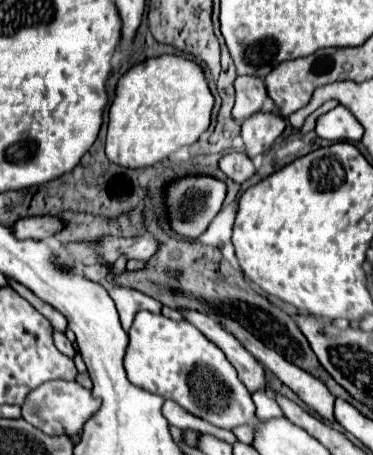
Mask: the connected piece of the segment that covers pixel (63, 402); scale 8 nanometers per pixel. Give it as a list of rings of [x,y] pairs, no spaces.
[[[53,380],[45,382],[39,388],[35,388],[25,404],[23,404],[23,420],[39,428],[41,432],[49,436],[75,436],[81,432],[85,422],[97,412],[101,400],[91,394],[89,388],[83,388],[79,382],[67,382],[67,380]]]

